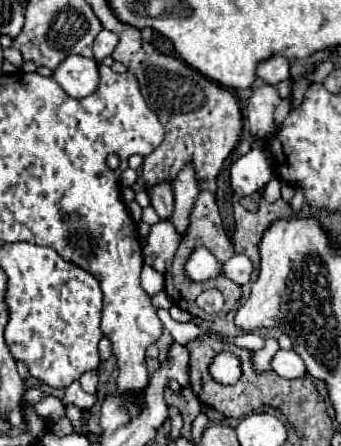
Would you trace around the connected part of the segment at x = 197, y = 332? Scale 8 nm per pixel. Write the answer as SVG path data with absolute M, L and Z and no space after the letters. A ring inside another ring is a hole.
M158 308L156 312L158 312L158 318L162 320L164 328L172 334L174 342L178 342L180 346L188 346L188 344L190 344L192 340L196 340L196 338L206 338L206 336L210 336L210 332L208 332L206 328L198 326L198 324L192 324L192 322L190 322L190 324L180 324L180 322L172 320L170 314L168 314L168 310L164 310L164 308Z

